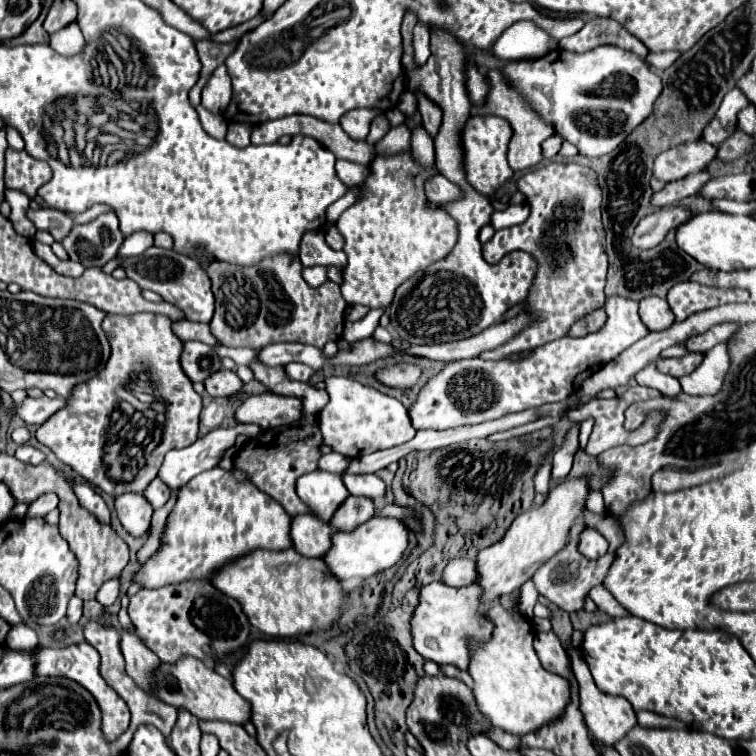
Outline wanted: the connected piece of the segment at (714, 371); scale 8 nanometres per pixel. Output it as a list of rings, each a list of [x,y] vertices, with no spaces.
[[[730,340],[716,344],[712,350],[706,352],[700,368],[696,372],[682,376],[680,384],[682,390],[690,396],[714,396],[722,390],[726,374],[730,370]]]

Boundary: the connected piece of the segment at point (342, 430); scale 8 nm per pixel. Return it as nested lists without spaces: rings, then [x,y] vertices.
[[[336,376],[326,378],[326,392],[330,400],[320,412],[320,432],[324,444],[328,444],[334,452],[346,458],[356,458],[376,450],[386,450],[406,444],[416,434],[408,410],[394,396],[362,386],[356,380],[336,378]]]

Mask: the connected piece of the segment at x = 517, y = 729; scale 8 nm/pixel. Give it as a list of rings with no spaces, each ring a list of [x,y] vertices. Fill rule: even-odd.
[[[498,602],[486,610],[486,616],[494,624],[494,636],[484,646],[470,644],[472,660],[468,666],[468,674],[474,680],[472,690],[478,708],[492,720],[496,728],[518,736],[552,724],[564,714],[568,706],[570,682],[560,674],[548,672],[540,664],[540,658],[532,646],[534,626],[530,620],[512,620],[512,616]]]

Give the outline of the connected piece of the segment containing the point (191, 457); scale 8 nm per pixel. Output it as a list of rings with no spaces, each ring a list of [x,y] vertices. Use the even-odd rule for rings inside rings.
[[[238,424],[236,428],[216,428],[216,430],[208,432],[206,436],[198,438],[194,444],[190,444],[186,448],[180,448],[180,450],[168,452],[166,458],[164,458],[164,462],[162,462],[162,468],[160,468],[158,476],[164,480],[164,484],[170,490],[178,490],[180,486],[184,486],[194,476],[198,476],[198,474],[202,474],[202,472],[212,470],[214,466],[218,466],[218,462],[224,458],[226,450],[234,446],[234,440],[236,440],[238,434],[246,434],[248,438],[254,438],[256,434],[262,434],[262,428],[258,424]]]

